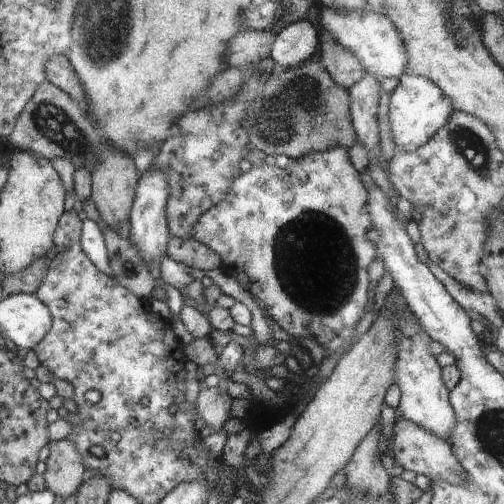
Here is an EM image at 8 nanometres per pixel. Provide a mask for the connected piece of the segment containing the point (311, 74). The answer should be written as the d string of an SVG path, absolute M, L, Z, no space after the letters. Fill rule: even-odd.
M314 58L287 68L281 75L267 76L264 86L258 86L256 96L247 104L246 116L242 123L253 149L262 150L266 155L275 157L278 154L286 154L290 159L297 159L313 152L332 150L332 147L342 146L348 150L357 140L350 103L349 90L336 84L318 59Z

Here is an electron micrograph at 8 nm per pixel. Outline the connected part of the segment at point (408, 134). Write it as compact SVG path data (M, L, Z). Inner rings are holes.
M406 72L402 73L399 79L400 82L390 96L390 130L392 130L396 150L413 153L416 148L425 145L428 139L450 120L455 109L449 105L444 92L432 80Z

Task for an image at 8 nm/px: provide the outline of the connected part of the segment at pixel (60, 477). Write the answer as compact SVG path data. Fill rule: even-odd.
M68 439L52 440L48 448L47 469L43 474L46 489L66 499L77 492L84 480L82 456Z

